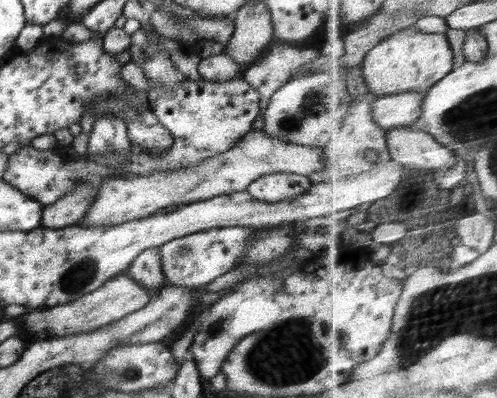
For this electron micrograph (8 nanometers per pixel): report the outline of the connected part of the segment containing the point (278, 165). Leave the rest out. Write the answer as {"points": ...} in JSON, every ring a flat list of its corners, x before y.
{"points":[[252,129,226,152,200,160,196,164,176,170,158,170,150,174,130,174,124,178,106,178,97,192,94,203,90,205,79,225,121,224,158,214,181,204,191,204,211,197,246,191,250,183,266,174,278,172,309,176,324,171,324,167,326,167,326,156,324,156,323,144,296,145,269,136,263,129]]}

